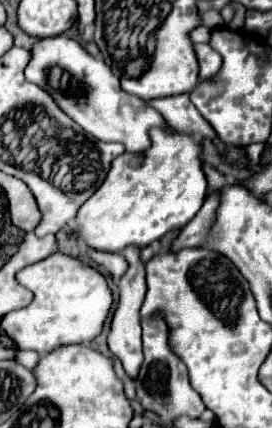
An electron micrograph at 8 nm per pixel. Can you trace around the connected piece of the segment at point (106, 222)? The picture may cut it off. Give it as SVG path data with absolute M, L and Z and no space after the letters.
M152 128L150 138L152 146L146 152L124 152L112 162L102 186L80 206L70 238L82 240L92 250L120 254L126 246L150 246L194 218L206 194L200 144L186 134L166 134L160 128Z

